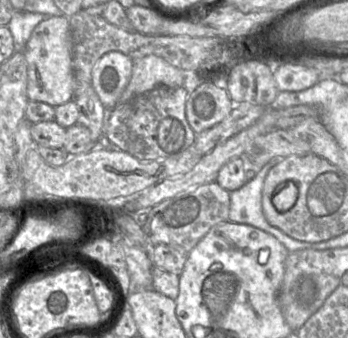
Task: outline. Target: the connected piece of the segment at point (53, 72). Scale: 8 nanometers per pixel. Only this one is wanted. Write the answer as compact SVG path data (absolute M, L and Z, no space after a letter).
M49 16L33 30L25 48L27 62L27 97L53 107L74 99L69 17Z

